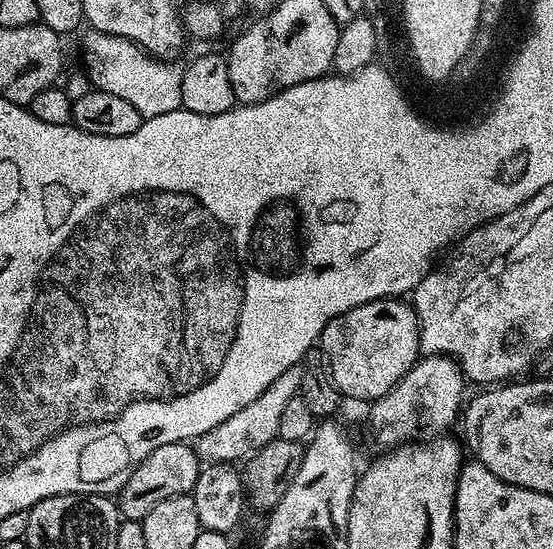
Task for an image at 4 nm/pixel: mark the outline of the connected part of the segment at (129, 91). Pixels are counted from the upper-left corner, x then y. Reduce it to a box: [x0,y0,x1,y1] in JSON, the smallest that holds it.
[83,30,183,118]

